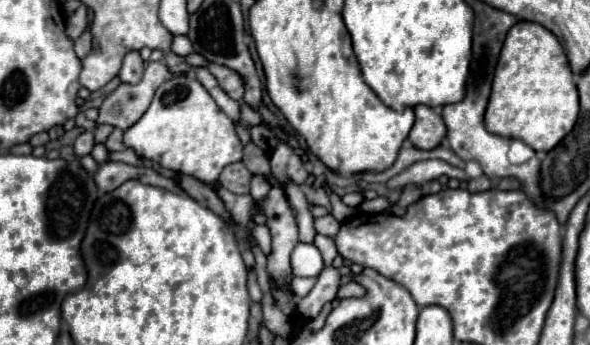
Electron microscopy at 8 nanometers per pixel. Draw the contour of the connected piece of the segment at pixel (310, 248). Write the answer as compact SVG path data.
M299 243L291 253L291 269L297 277L317 277L322 265L321 251L315 245Z

